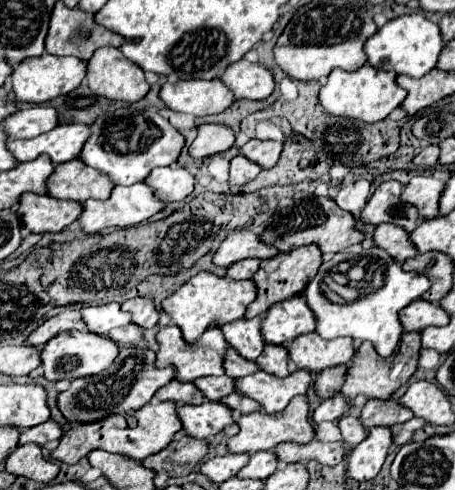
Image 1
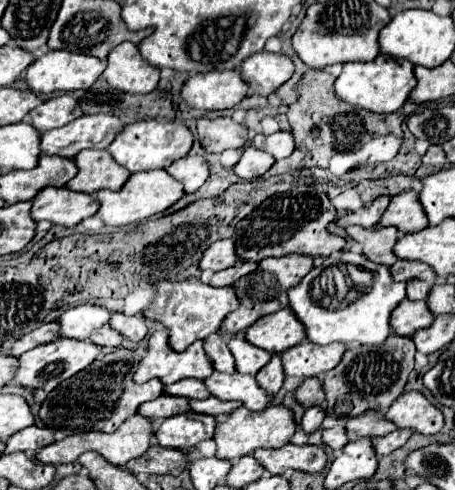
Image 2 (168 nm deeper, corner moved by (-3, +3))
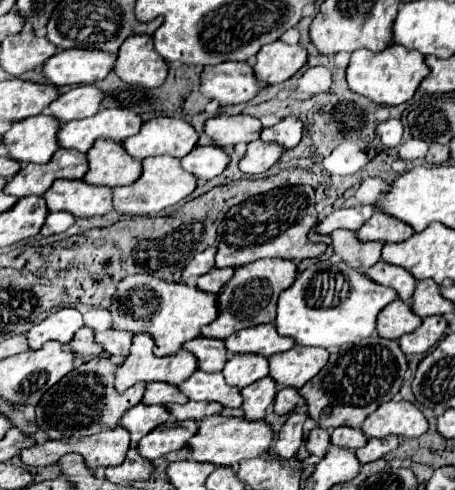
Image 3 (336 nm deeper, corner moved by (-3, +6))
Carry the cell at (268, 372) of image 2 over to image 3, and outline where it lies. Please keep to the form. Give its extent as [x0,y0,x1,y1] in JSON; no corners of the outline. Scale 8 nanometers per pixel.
[242,375,278,419]

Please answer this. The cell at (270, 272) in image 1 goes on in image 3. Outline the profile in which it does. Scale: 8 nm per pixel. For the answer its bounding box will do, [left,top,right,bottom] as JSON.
[202,259,298,339]

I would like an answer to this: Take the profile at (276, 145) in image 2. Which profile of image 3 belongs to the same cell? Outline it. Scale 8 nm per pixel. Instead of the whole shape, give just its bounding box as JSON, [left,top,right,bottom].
[260,117,302,149]

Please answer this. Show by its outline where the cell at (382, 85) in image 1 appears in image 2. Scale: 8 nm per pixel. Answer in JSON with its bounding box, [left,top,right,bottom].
[334,54,416,114]

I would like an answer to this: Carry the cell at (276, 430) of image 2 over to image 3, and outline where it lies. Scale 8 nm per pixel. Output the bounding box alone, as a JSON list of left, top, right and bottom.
[188,415,274,467]

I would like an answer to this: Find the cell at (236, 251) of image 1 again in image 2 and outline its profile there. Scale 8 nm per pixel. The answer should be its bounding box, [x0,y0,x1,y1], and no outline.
[198,238,240,272]

